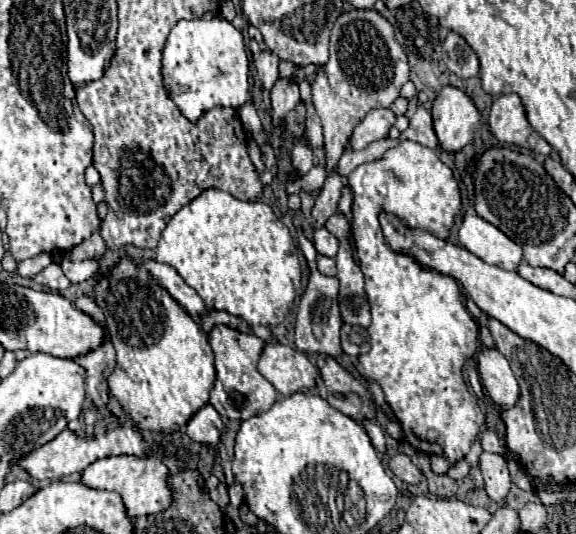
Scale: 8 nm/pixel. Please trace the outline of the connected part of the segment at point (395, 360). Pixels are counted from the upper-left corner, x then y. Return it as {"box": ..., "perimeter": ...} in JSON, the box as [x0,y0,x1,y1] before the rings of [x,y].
{"box":[348,140,484,464],"perimeter":[[[410,140],[386,150],[380,160],[358,166],[348,176],[348,182],[354,194],[352,238],[360,260],[360,270],[366,280],[368,302],[372,308],[372,324],[368,326],[372,348],[368,354],[358,358],[356,368],[362,378],[372,378],[382,386],[388,406],[394,410],[394,416],[398,418],[402,430],[408,434],[410,442],[416,448],[428,446],[432,454],[440,454],[448,458],[450,464],[454,464],[468,454],[478,428],[484,424],[484,414],[476,402],[476,396],[470,392],[464,380],[464,362],[478,351],[478,324],[464,308],[458,282],[452,276],[440,274],[432,268],[424,268],[412,256],[390,250],[384,240],[378,214],[394,214],[406,228],[420,228],[440,240],[446,240],[454,226],[454,216],[462,206],[458,182],[452,170],[436,156],[434,150]]]}

